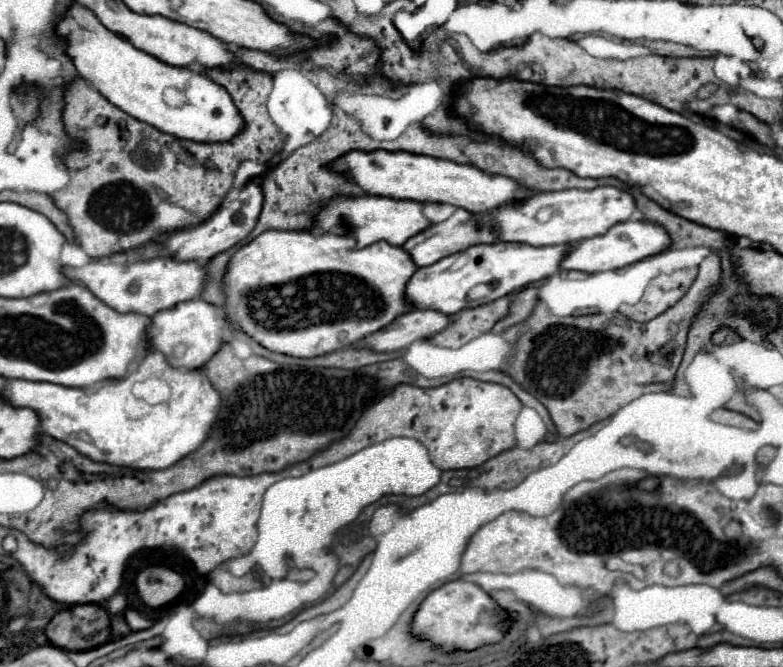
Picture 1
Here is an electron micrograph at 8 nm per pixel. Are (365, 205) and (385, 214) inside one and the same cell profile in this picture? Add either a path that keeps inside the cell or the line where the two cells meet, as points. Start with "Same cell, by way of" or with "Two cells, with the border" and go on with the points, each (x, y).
Same cell, by way of (375, 207)

